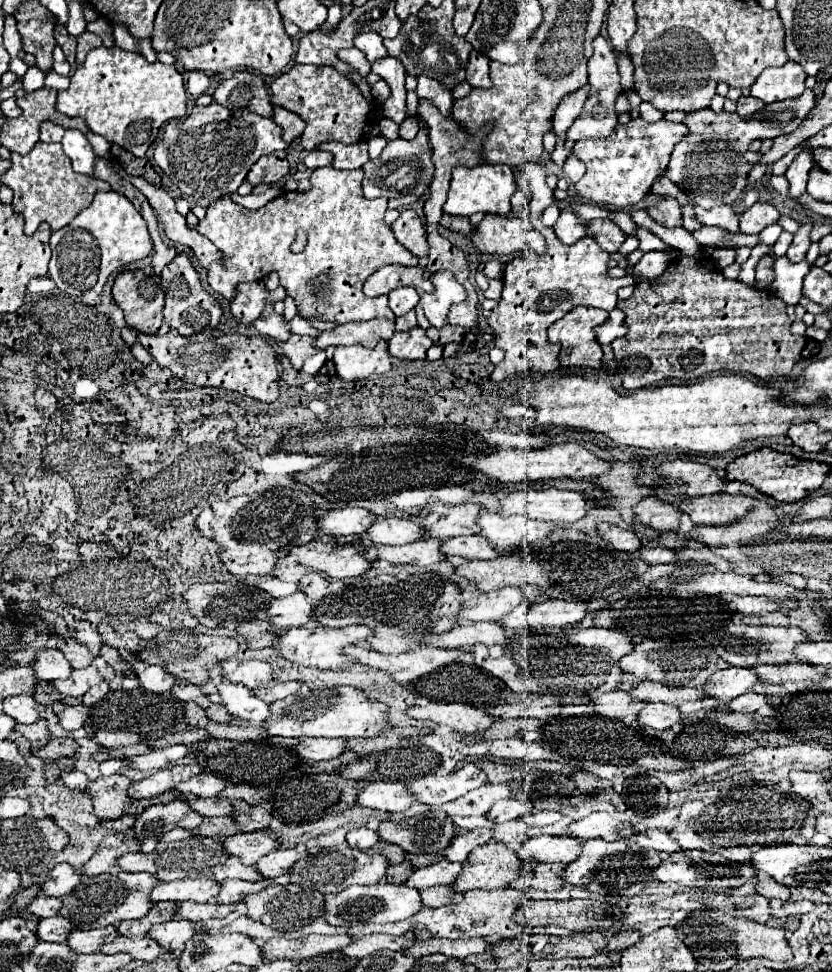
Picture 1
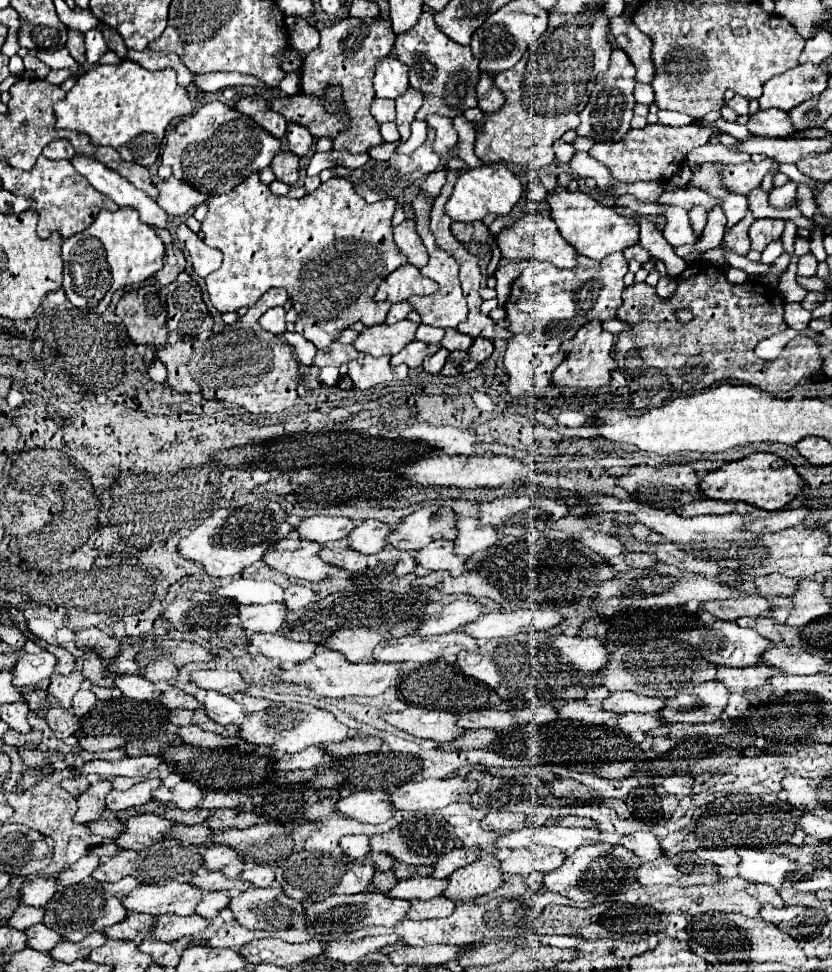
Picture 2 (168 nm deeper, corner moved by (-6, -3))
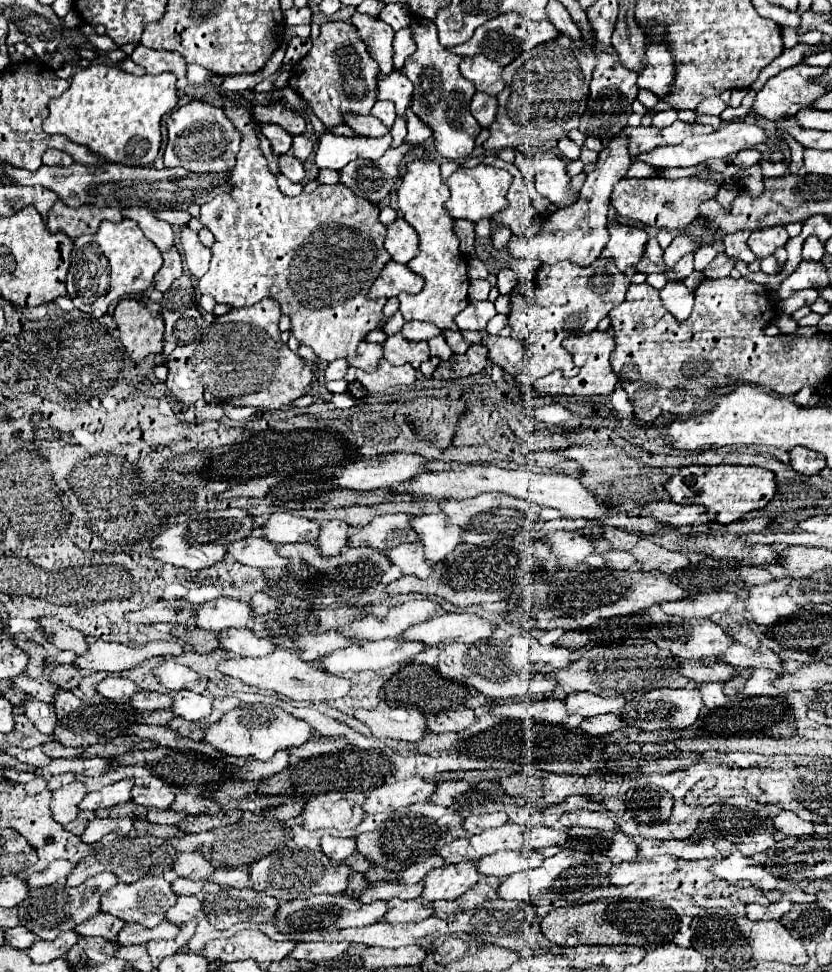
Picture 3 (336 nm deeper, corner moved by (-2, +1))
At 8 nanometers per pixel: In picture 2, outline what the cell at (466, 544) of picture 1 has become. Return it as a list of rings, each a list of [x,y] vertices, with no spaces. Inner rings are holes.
[[[433,541],[415,553],[415,559],[427,571],[449,571],[451,575],[461,575],[467,571],[467,559],[453,553],[453,541]]]

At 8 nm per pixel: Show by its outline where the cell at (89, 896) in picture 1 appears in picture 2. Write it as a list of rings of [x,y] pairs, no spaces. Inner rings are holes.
[[[123,877],[117,883],[91,883],[91,885],[61,887],[53,895],[53,899],[47,903],[45,907],[47,915],[43,923],[51,927],[53,931],[57,931],[67,941],[81,941],[93,931],[105,931],[107,927],[121,923],[129,915],[129,911],[121,905],[121,897],[137,889],[137,885],[141,885],[141,881],[133,877]]]

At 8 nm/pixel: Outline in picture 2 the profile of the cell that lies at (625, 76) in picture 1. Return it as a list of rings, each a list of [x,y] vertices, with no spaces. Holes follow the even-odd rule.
[[[635,85],[635,101],[643,103],[643,105],[651,105],[653,103],[653,89],[651,85]]]

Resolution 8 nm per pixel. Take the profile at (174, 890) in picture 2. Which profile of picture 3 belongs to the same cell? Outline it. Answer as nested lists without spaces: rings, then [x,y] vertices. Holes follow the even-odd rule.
[[[143,877],[137,883],[125,885],[119,883],[117,887],[109,889],[105,895],[101,895],[101,911],[109,913],[125,923],[139,923],[141,927],[155,927],[165,919],[165,911],[175,905],[177,895],[171,891],[171,885],[163,877]]]

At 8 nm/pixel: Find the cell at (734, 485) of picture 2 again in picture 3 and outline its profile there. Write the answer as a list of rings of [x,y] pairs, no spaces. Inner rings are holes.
[[[689,465],[681,467],[677,475],[673,475],[665,483],[665,491],[669,501],[679,505],[703,505],[709,521],[717,521],[721,525],[733,523],[741,519],[741,515],[749,511],[757,511],[765,507],[775,495],[775,475],[761,467],[735,467],[735,465]]]

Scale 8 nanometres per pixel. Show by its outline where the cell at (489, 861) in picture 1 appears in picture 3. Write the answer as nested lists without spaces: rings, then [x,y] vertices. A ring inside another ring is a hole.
[[[463,861],[463,863],[455,863],[455,865],[445,865],[445,867],[429,871],[423,877],[421,897],[425,901],[457,899],[477,881],[479,881],[479,873],[477,873],[475,863]]]

